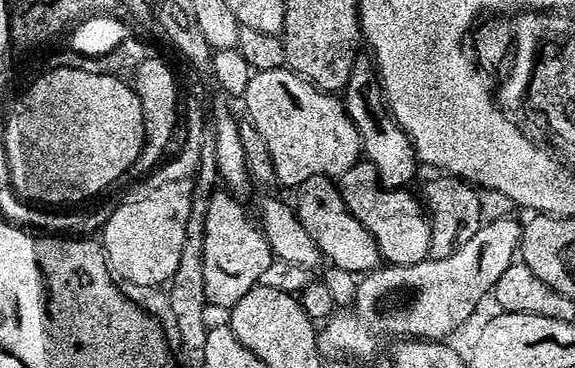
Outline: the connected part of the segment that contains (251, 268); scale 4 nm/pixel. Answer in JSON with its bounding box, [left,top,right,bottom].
[202,194,275,309]

